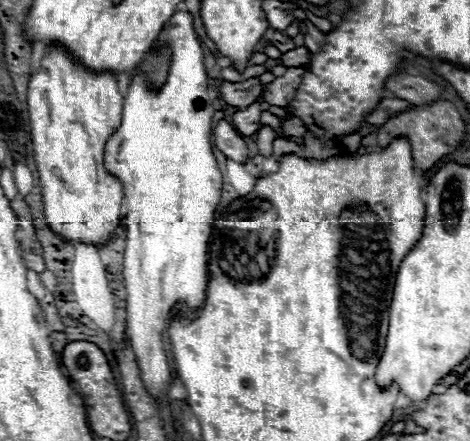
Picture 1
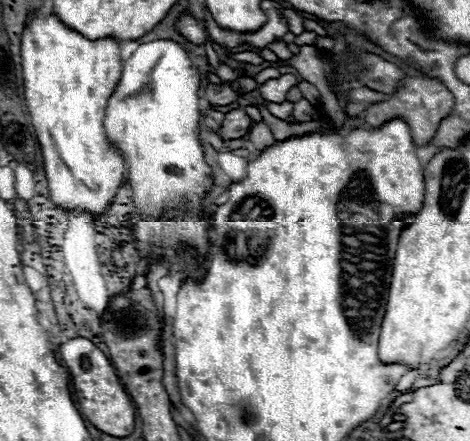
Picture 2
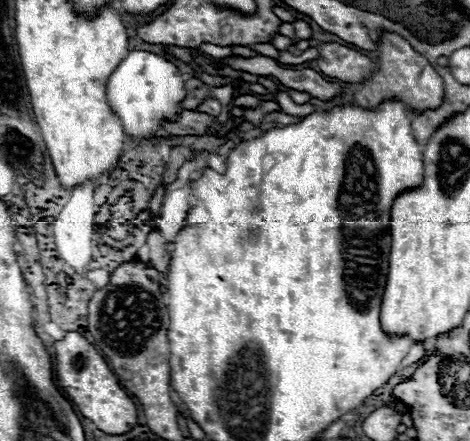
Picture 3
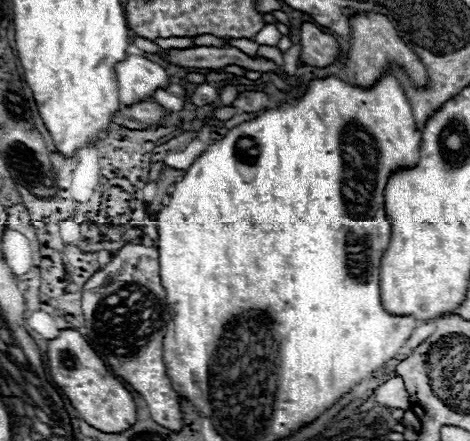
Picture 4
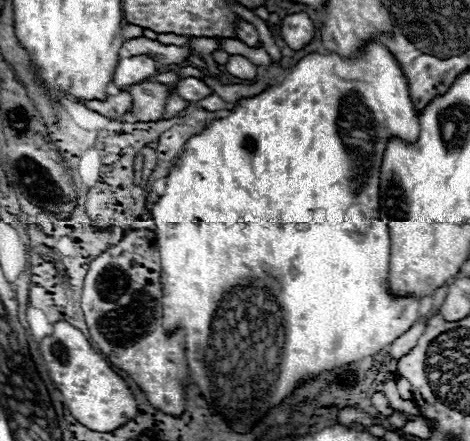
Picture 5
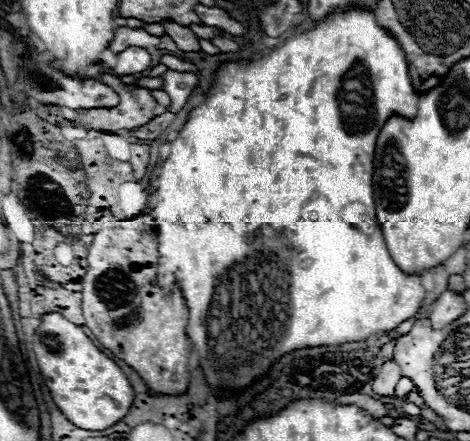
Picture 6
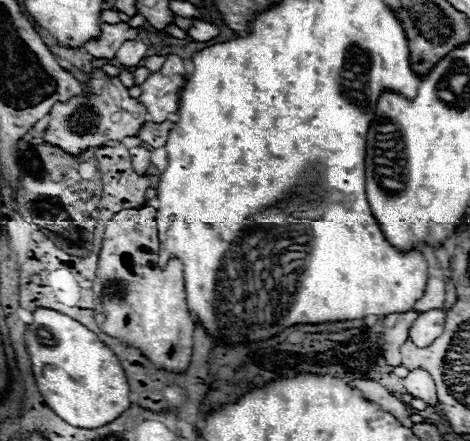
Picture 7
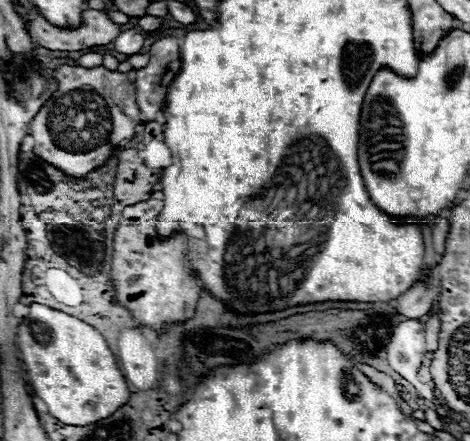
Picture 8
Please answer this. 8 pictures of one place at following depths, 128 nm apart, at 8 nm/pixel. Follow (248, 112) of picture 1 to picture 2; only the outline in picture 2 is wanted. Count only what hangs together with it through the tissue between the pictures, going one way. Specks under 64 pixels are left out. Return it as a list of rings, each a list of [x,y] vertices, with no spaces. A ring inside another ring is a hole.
[[[230,110],[224,118],[224,126],[222,126],[222,138],[230,140],[230,138],[242,138],[250,132],[252,128],[252,118],[244,112],[244,110]]]

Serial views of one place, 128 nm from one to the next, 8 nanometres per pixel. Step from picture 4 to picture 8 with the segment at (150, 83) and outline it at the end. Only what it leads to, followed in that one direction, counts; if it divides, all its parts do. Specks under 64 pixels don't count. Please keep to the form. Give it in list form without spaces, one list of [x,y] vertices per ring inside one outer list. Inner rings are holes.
[[[124,30],[116,40],[114,40],[114,50],[118,50],[124,56],[138,54],[144,46],[144,36],[138,34],[136,30]]]

